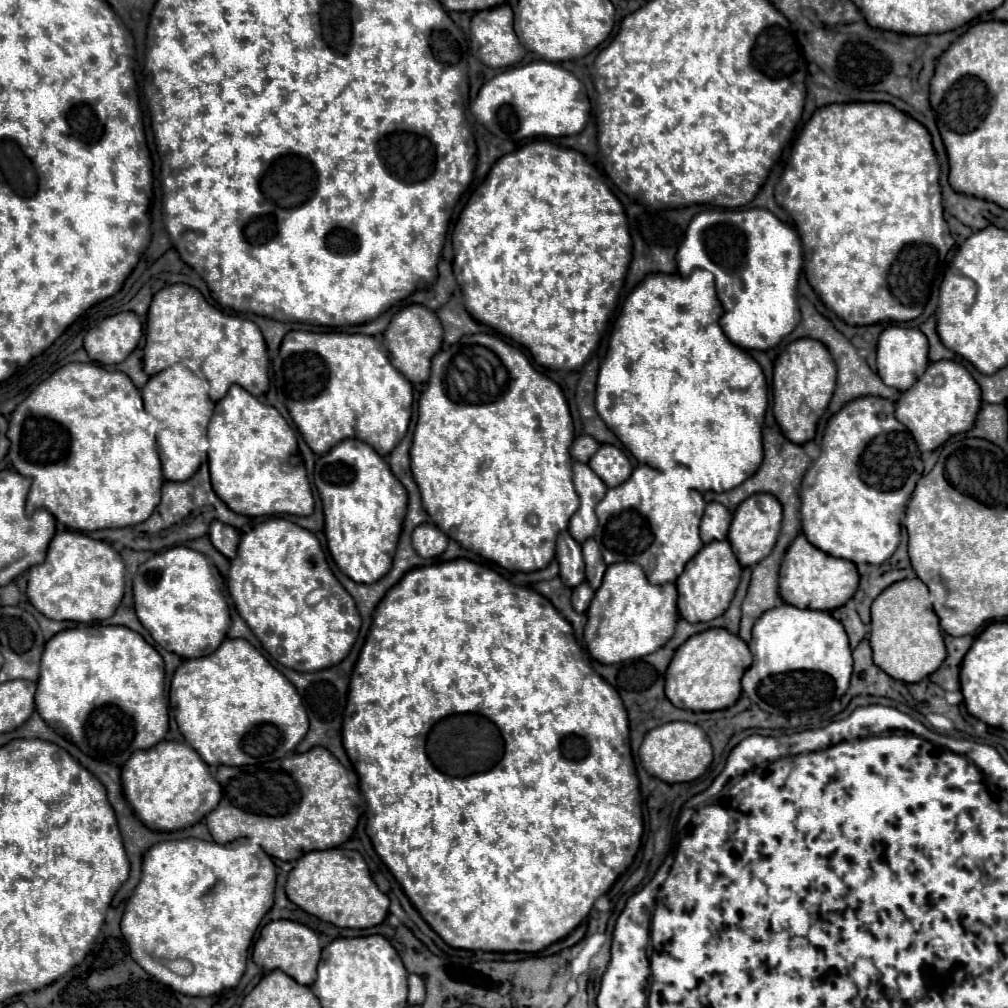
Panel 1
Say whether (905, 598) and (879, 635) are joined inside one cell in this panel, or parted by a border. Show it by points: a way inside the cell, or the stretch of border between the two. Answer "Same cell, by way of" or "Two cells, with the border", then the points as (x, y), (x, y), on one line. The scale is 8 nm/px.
Same cell, by way of (899, 620)

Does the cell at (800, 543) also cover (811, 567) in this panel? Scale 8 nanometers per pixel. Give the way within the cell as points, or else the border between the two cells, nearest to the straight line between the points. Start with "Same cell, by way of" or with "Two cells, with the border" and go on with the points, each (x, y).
Same cell, by way of (803, 555)

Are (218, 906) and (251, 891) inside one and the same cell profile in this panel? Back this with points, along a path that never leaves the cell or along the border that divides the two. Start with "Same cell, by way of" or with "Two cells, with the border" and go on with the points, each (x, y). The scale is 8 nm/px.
Same cell, by way of (223, 899)

